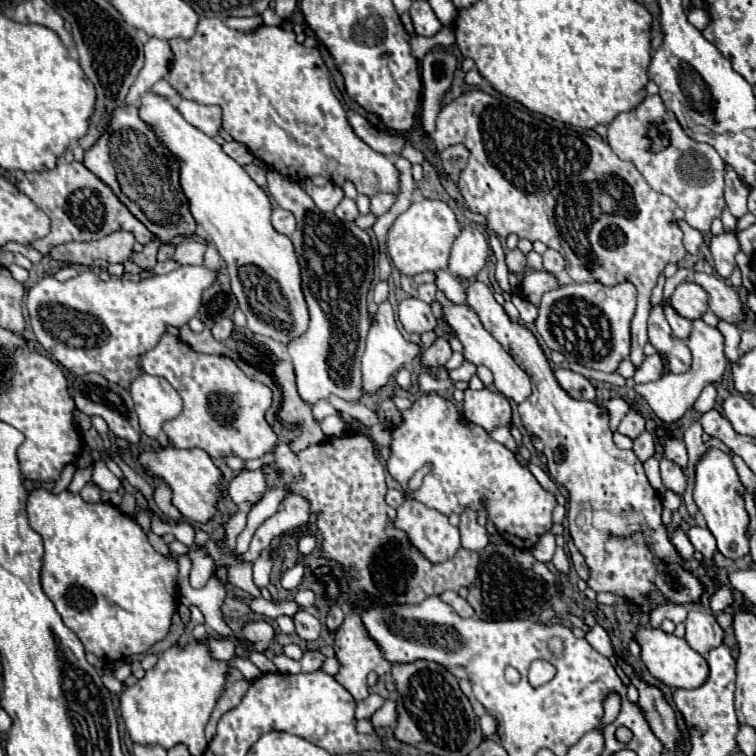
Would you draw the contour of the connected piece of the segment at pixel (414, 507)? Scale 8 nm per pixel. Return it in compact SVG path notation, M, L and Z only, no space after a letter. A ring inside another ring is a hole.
M406 500L396 512L396 528L404 530L430 562L444 562L460 548L458 528L438 510L426 508L416 500Z

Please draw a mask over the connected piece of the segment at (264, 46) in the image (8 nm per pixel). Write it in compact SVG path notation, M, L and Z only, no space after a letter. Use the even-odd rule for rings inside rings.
M200 18L192 38L172 38L168 44L172 50L170 86L186 100L198 104L218 104L224 114L224 130L236 142L248 146L248 150L272 170L296 182L312 176L324 176L342 186L344 180L352 180L358 192L368 196L378 192L400 192L398 170L392 160L374 152L354 134L342 104L332 94L330 74L320 52L298 44L294 32L280 26L258 26L254 32L244 34L228 28L218 18Z

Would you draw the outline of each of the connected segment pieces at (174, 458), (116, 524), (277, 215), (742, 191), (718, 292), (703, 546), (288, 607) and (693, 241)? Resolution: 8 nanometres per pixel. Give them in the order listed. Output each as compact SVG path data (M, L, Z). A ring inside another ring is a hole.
M166 444L164 448L160 448L160 452L142 452L140 464L150 472L150 476L162 478L172 488L172 504L182 512L184 518L196 524L206 524L214 520L214 516L218 514L218 502L224 498L224 484L220 468L214 466L212 458L204 450L176 450L174 446Z
M44 488L34 490L28 498L26 512L32 530L44 540L42 588L56 604L64 624L80 638L86 652L96 654L104 662L116 662L132 654L142 654L166 638L172 614L178 608L176 554L158 554L136 520L122 514L118 508L104 502L86 504L78 494L70 494L66 490L56 496Z
M276 208L272 212L272 226L276 232L280 234L286 234L286 236L292 236L294 228L296 228L296 218L292 214L288 214L288 210L282 210L282 208Z
M726 166L726 204L728 204L728 210L734 218L742 218L748 208L746 208L746 200L748 200L748 188L742 184L742 180L738 178L738 174Z
M692 272L688 278L688 282L696 282L700 284L708 296L710 296L710 310L714 314L718 314L722 320L738 324L744 318L744 306L736 294L736 290L732 286L728 286L724 280L710 276L710 274L702 274L702 272Z
M690 526L690 530L686 532L688 540L692 542L692 546L706 558L710 560L716 552L716 540L712 536L712 532L708 528L700 528L700 526Z
M250 598L244 600L256 614L262 614L266 618L276 620L278 616L290 616L294 618L294 614L300 610L300 606L296 602L270 602L264 598Z
M680 220L678 224L680 224L680 230L684 232L684 246L686 246L688 254L696 254L696 252L698 252L698 248L704 244L702 234L700 234L698 230L690 228L690 226L688 226L684 220Z

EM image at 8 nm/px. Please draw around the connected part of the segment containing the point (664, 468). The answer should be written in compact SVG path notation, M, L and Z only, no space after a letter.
M662 458L660 460L660 476L662 476L662 484L666 486L666 490L672 490L678 496L682 496L688 478L686 478L686 474L684 474L684 470L680 466L676 466L668 458Z

